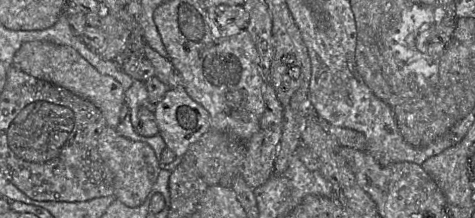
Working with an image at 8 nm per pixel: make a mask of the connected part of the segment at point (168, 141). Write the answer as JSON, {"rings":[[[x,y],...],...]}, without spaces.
{"rings":[[[169,89],[156,104],[155,119],[166,147],[182,158],[189,146],[210,130],[209,113],[185,89]]]}

